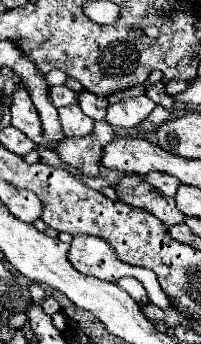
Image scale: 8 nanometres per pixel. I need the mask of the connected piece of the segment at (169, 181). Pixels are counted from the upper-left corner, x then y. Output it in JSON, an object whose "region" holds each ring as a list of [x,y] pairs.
{"region":[[[149,172],[149,174],[143,176],[143,180],[145,180],[151,188],[155,188],[157,192],[161,192],[161,194],[165,194],[165,196],[175,196],[177,186],[181,184],[181,182],[177,182],[173,176],[163,174],[163,172]]]}

